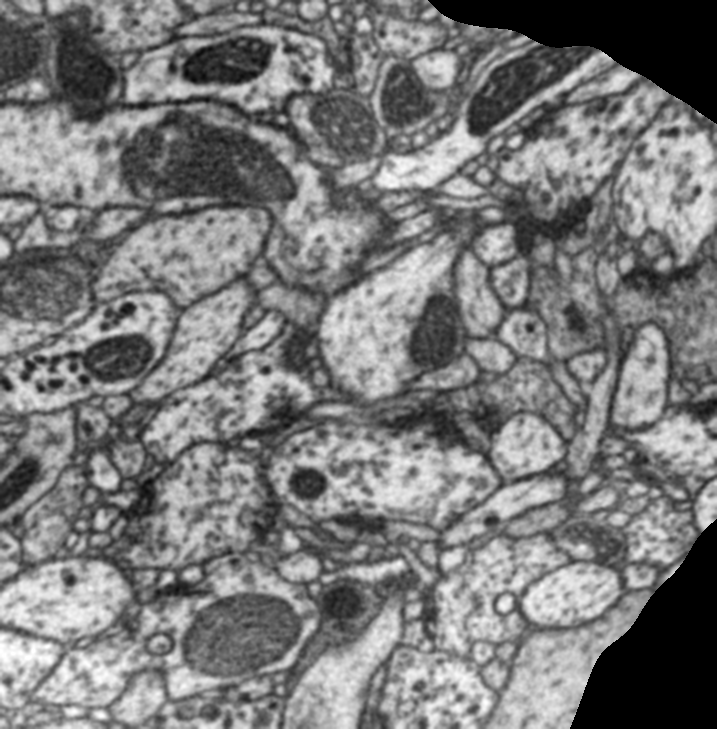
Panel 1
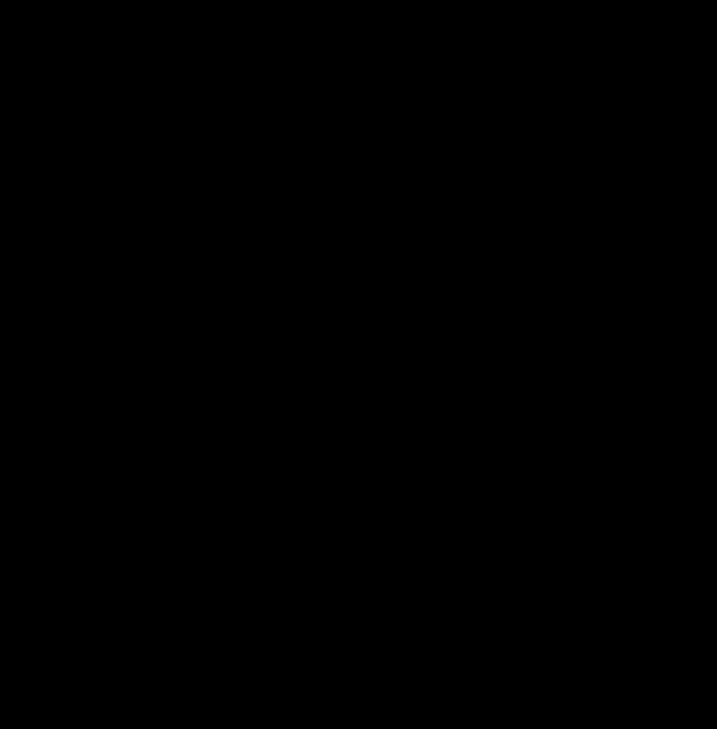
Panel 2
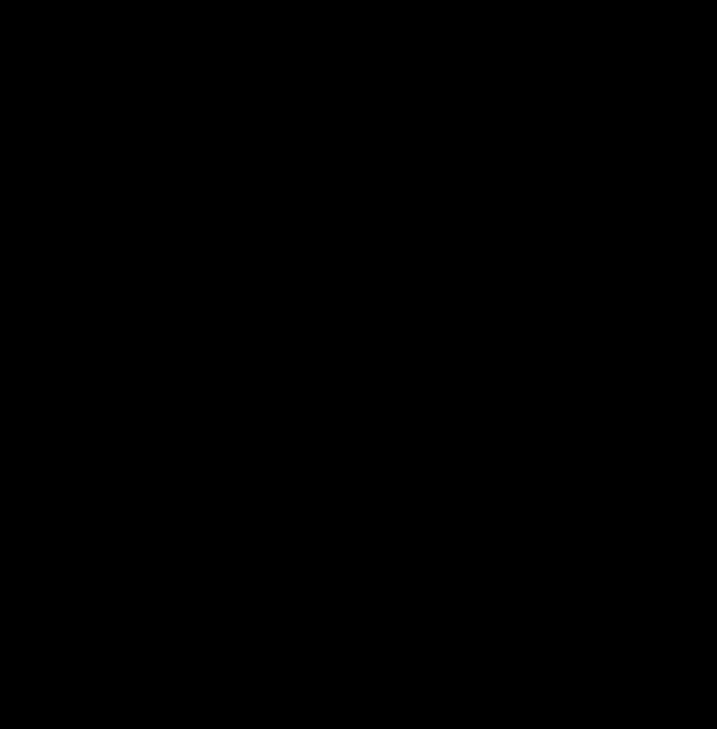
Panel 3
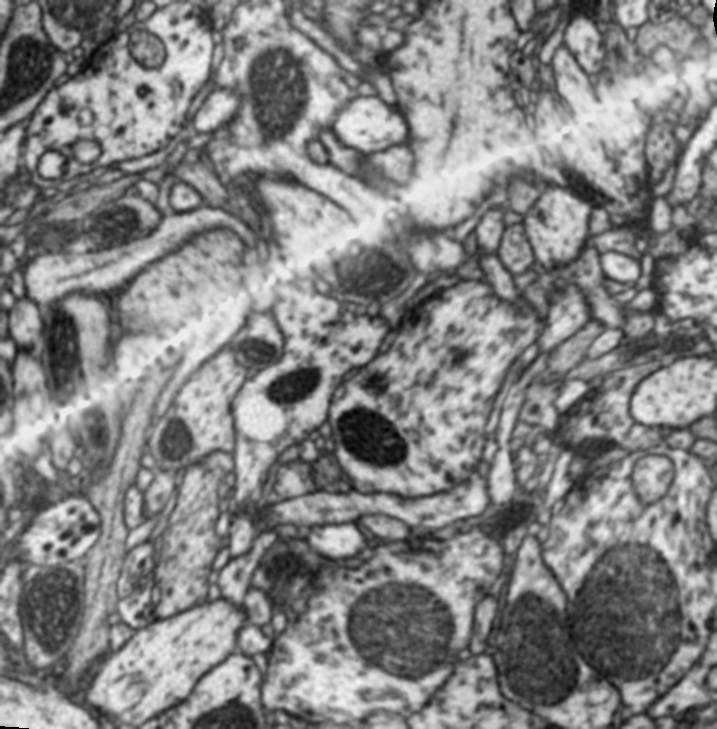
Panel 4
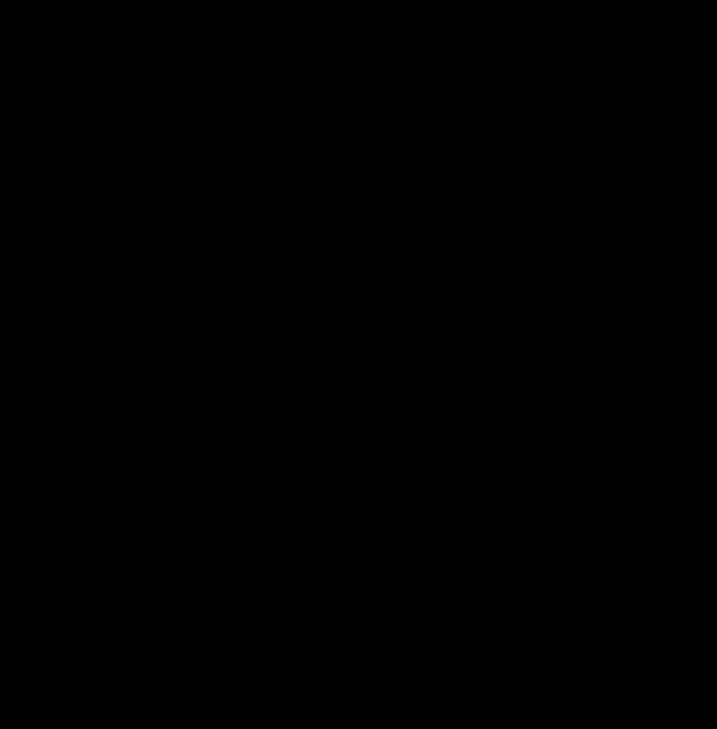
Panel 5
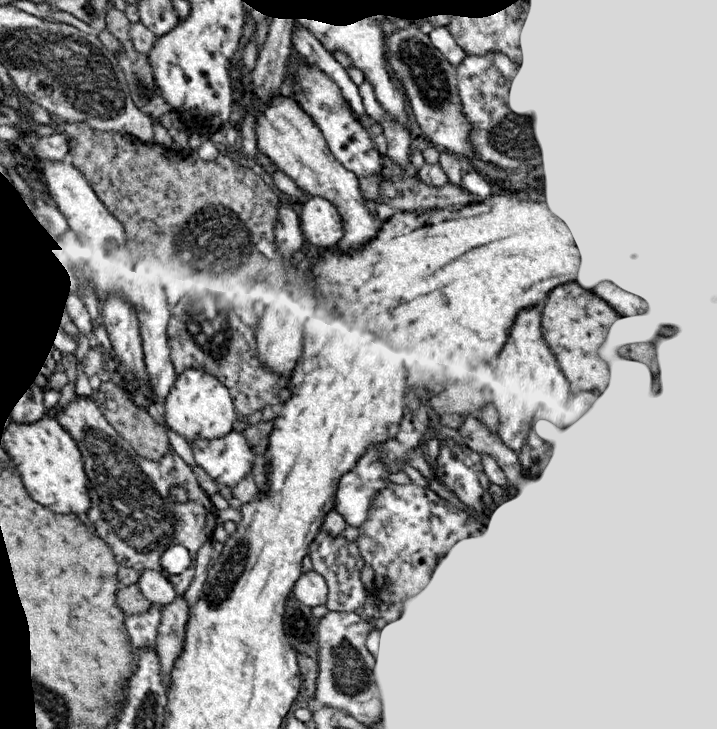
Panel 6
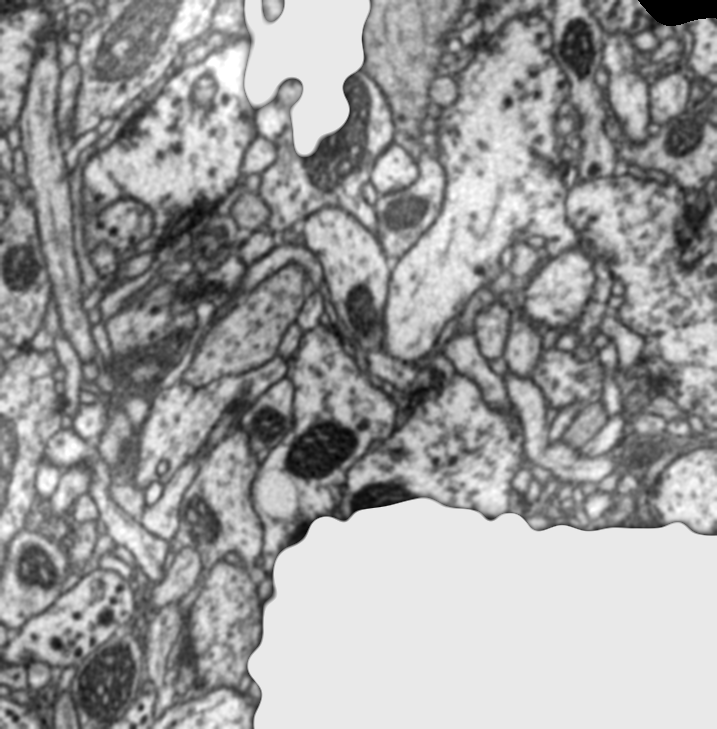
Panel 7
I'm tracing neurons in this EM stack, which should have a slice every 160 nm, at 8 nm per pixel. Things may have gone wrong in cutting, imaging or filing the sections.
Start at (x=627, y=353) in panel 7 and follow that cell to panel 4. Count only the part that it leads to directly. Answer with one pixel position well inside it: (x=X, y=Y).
(x=621, y=268)

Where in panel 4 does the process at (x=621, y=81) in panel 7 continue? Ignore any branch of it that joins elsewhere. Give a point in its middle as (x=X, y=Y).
(x=570, y=82)

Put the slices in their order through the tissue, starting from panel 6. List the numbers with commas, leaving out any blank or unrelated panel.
6, 1, 4, 7

